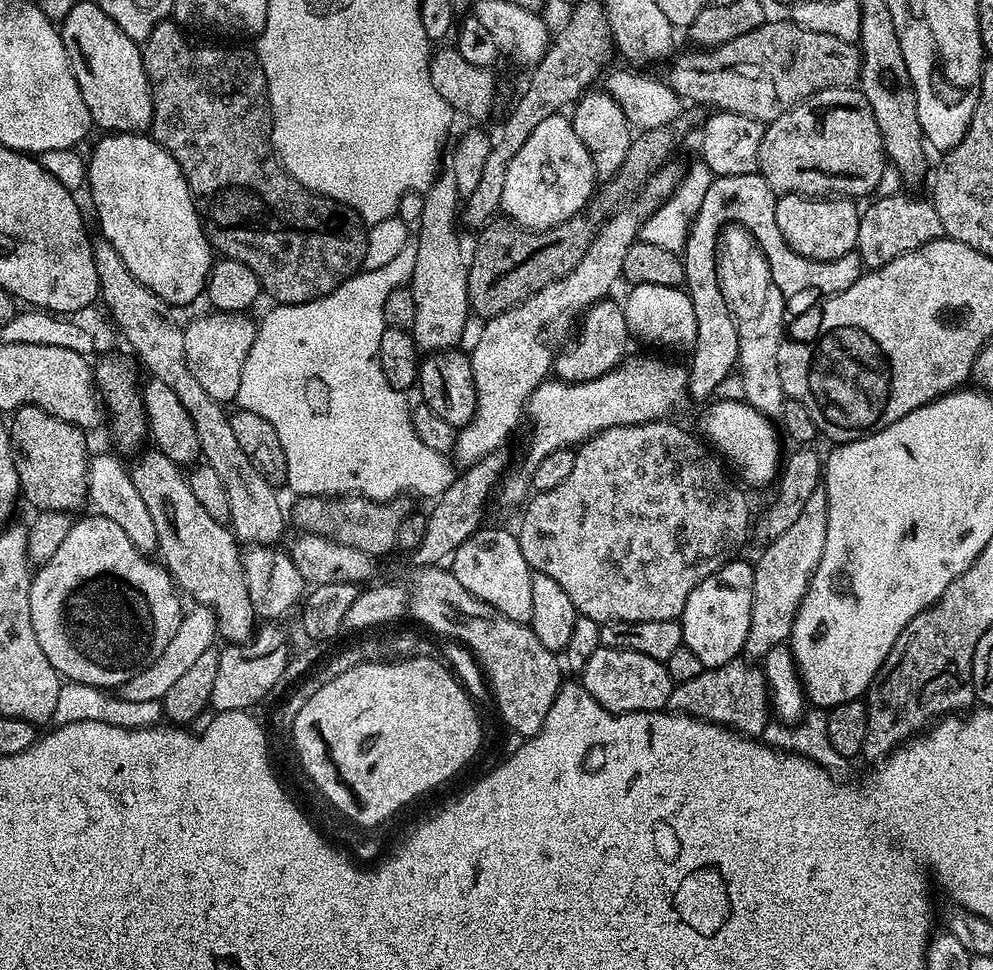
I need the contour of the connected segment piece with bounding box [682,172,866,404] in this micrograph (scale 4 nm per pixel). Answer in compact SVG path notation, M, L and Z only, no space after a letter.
M751 172L750 174L734 174L733 176L718 176L709 183L706 190L706 198L702 198L702 206L698 206L698 214L692 219L692 225L686 238L686 246L682 253L684 262L684 283L683 287L688 288L686 292L687 300L694 306L694 318L698 318L698 334L696 335L696 346L691 349L692 364L688 368L688 394L689 399L695 403L707 403L709 398L727 376L733 375L738 364L738 353L740 351L740 341L736 321L731 318L720 320L722 313L722 297L720 295L720 279L716 269L716 258L718 255L718 241L726 226L735 222L739 227L748 229L752 237L756 240L756 245L762 250L762 254L768 259L768 269L772 275L772 281L778 286L785 301L792 300L792 304L802 311L808 312L812 308L812 303L823 301L825 298L838 294L863 276L866 269L860 256L855 250L842 254L842 258L833 260L811 260L794 250L782 238L782 230L778 230L778 218L774 218L776 209L777 193L772 191L772 187L765 182L764 177Z

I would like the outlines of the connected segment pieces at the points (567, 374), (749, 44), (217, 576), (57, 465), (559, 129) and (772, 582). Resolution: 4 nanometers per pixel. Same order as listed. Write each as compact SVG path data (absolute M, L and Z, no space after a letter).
M612 298L597 300L583 313L582 319L584 325L580 328L580 337L561 356L559 353L554 360L555 375L568 384L577 384L583 380L597 380L625 359L629 351L627 348L630 333L626 326L626 314L624 308L616 305Z
M784 18L784 20L769 19L762 26L750 30L750 34L742 34L742 38L734 38L717 48L691 51L684 52L681 56L679 54L673 55L670 63L667 65L669 68L668 76L666 75L666 82L676 91L676 95L692 104L703 104L712 110L742 114L746 118L754 118L761 122L777 120L782 114L786 114L786 110L790 110L795 104L800 104L806 98L810 98L815 92L821 92L827 88L847 88L855 85L860 79L860 50L856 44L842 42L842 38L834 38L830 34L814 34L814 30L802 30L802 26L793 24L791 19L788 18Z
M159 450L151 451L141 451L130 471L134 487L146 502L157 530L159 559L185 597L193 596L197 605L215 612L216 630L221 641L245 644L258 627L258 617L246 590L241 545L231 527L206 514L198 498L194 498L194 490L190 490L190 482L181 465L166 458Z
M22 406L11 413L9 427L10 442L13 448L14 464L17 467L18 482L23 499L33 504L33 509L41 512L75 513L75 508L85 507L88 499L88 440L85 429L74 426L70 422L62 422L62 418L46 414L46 410L38 410L38 406Z
M557 114L538 122L534 134L514 154L514 162L510 162L510 171L506 173L502 212L511 223L522 228L553 228L581 215L597 188L598 177L590 150L586 150L582 138L574 132L571 119Z
M823 487L810 494L806 507L794 526L788 527L784 533L778 534L763 549L764 552L754 560L754 598L752 599L752 617L750 630L746 634L743 655L748 658L762 658L766 650L774 650L774 646L785 643L791 637L794 618L798 614L798 606L810 586L810 580L818 570L818 562L822 558L822 550L826 550L826 518L828 517L828 499Z

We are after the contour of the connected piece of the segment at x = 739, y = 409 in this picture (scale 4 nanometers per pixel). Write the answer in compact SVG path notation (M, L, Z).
M717 399L715 403L712 402L707 405L708 413L704 416L704 432L708 435L709 440L707 443L729 465L732 463L740 471L741 477L739 476L739 479L745 485L766 484L771 479L773 481L782 466L782 452L780 456L780 444L778 442L780 436L777 427L775 430L772 426L773 421L769 417L763 416L758 410L754 410L754 406L750 406L745 399Z

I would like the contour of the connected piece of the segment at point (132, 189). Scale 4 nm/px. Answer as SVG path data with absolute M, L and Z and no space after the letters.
M114 132L101 135L101 140L92 148L92 157L87 157L87 195L92 195L96 207L96 220L100 223L99 235L118 250L118 258L126 262L126 270L164 301L165 305L192 304L205 295L208 276L214 263L214 249L204 233L196 201L188 189L186 178L174 162L171 154L148 134Z

